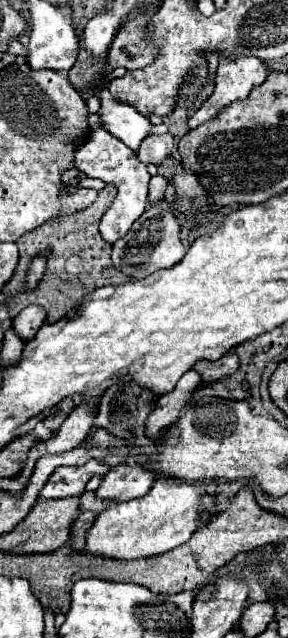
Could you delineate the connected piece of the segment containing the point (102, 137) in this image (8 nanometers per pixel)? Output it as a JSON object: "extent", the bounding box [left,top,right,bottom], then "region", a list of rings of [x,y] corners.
{"extent":[74,128,150,244],"region":[[[104,128],[94,130],[90,140],[76,150],[74,162],[76,162],[76,168],[80,172],[84,172],[88,178],[100,178],[106,184],[114,184],[116,190],[118,190],[116,192],[116,202],[112,202],[112,206],[104,212],[104,216],[100,220],[100,234],[102,234],[102,238],[106,242],[114,244],[118,238],[124,238],[128,234],[132,224],[148,208],[150,174],[146,170],[146,164],[142,164],[138,160],[136,152],[132,152],[124,142],[120,142],[116,136],[112,136]]]}

